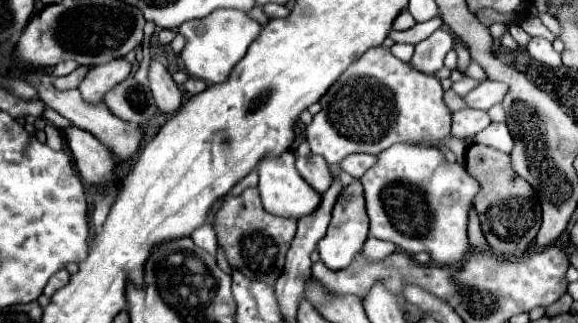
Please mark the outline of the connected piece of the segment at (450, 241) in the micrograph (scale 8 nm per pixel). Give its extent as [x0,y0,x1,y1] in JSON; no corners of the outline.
[361,144,479,268]

